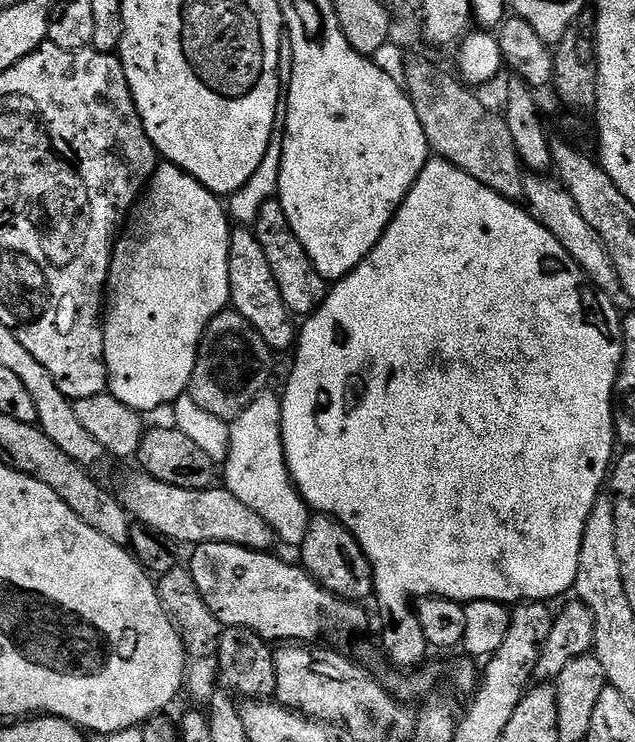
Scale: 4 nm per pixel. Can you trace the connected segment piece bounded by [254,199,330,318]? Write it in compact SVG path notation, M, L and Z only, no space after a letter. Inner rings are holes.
M279 199L266 202L254 225L258 242L262 242L262 250L270 262L270 271L274 273L274 282L278 282L282 300L288 307L293 317L307 318L322 306L328 297L329 281L323 280L314 270L314 262L310 262L310 254L298 242L294 230L290 230L290 222L286 222L286 210L282 210Z

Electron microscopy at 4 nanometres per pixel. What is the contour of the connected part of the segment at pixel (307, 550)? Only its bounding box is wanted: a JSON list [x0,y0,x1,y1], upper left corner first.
[298,514,374,602]

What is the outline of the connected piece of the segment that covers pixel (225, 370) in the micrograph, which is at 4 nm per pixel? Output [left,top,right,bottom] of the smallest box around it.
[187,310,272,422]

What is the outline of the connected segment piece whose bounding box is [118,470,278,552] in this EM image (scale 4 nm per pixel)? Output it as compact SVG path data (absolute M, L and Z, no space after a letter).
M135 470L120 484L118 499L129 516L138 524L145 524L174 538L181 546L195 546L206 542L226 542L249 548L255 552L272 552L278 541L274 530L254 514L250 506L245 506L239 498L234 498L223 486L213 486L202 490L186 490L182 486L170 486L158 482L143 470Z

